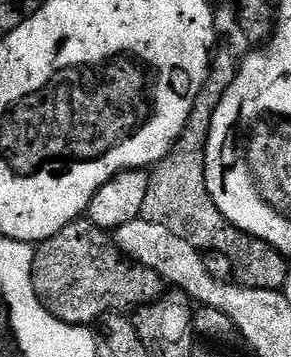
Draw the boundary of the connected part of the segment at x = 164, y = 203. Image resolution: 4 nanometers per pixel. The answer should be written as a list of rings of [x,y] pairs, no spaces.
[[[224,45],[219,46],[213,56],[212,67],[209,71],[207,84],[204,86],[204,92],[199,95],[198,100],[194,103],[194,109],[191,111],[190,121],[186,129],[180,135],[180,140],[173,145],[172,151],[150,171],[150,189],[146,189],[146,201],[142,204],[142,213],[140,218],[146,221],[154,221],[154,225],[163,225],[170,229],[177,237],[182,237],[182,241],[190,241],[190,245],[201,253],[217,251],[228,256],[232,263],[233,272],[252,271],[256,267],[259,259],[268,259],[274,254],[274,248],[267,238],[255,239],[252,235],[247,235],[244,231],[239,231],[226,216],[223,215],[221,204],[217,196],[208,188],[208,138],[212,128],[213,115],[221,104],[221,100],[232,87],[234,77],[239,71],[239,58],[236,59],[235,53]]]

